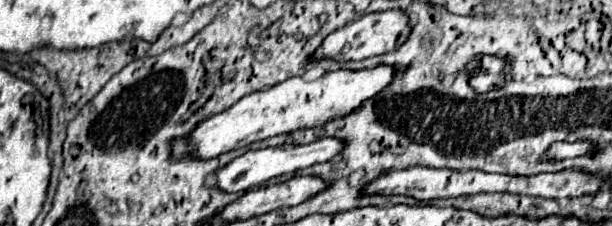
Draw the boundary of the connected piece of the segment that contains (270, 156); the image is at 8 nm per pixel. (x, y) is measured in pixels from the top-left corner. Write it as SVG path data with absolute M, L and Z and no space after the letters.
M322 137L316 139L310 145L296 145L290 149L284 147L266 147L266 149L258 149L258 151L246 151L242 157L232 159L230 163L226 163L224 167L216 169L216 183L214 187L226 193L238 193L238 191L248 191L252 187L262 185L264 181L272 179L272 177L280 177L286 173L294 173L306 167L312 167L314 163L322 163L322 161L330 161L334 155L338 155L342 151L344 143L338 139L330 139L330 137Z

